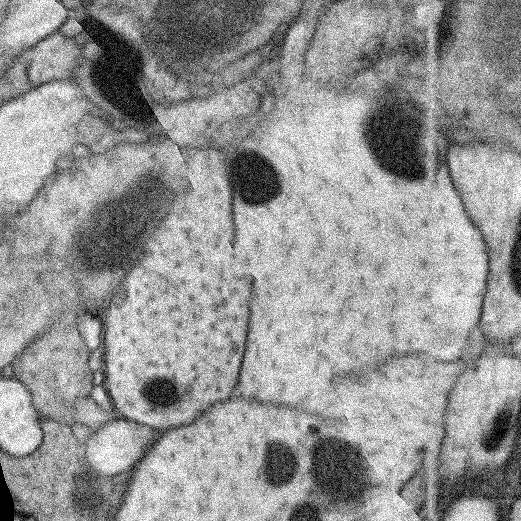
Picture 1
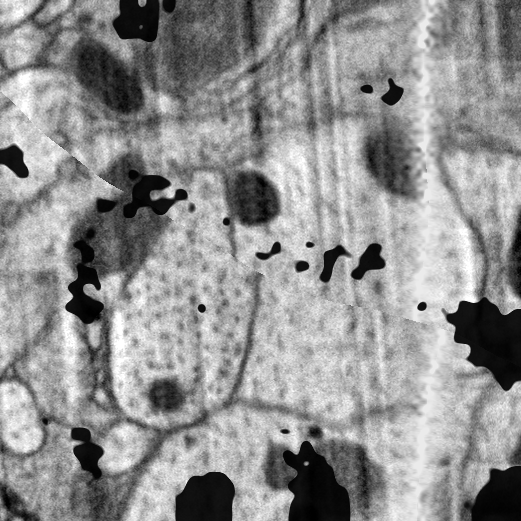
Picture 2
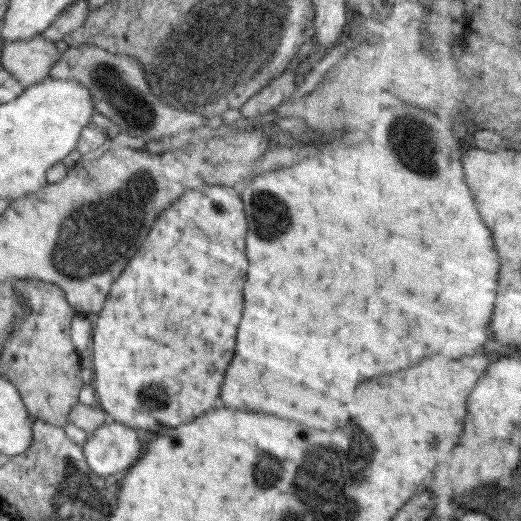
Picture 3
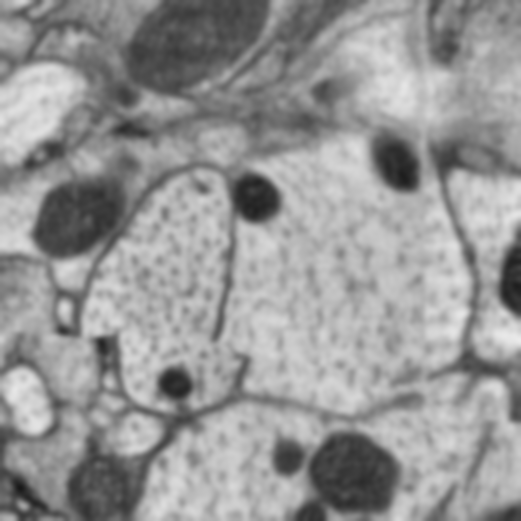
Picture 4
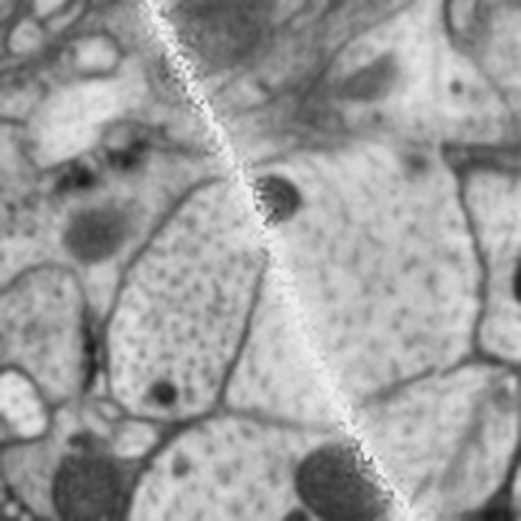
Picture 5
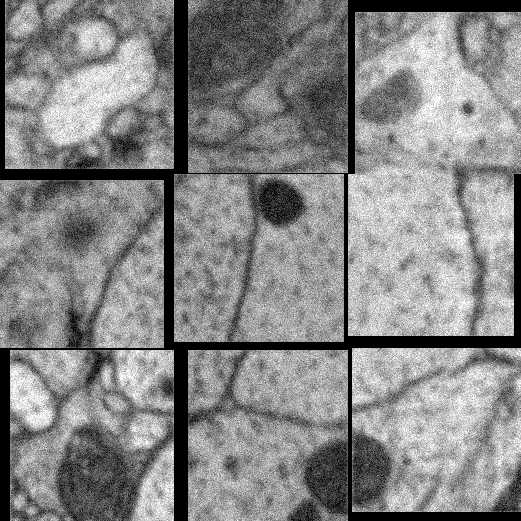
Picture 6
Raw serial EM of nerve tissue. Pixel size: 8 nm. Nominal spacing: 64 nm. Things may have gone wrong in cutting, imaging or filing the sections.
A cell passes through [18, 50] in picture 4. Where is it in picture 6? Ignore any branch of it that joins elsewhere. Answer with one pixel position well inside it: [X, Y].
[27, 20]

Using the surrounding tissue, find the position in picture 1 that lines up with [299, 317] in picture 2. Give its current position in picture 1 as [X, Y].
[275, 284]

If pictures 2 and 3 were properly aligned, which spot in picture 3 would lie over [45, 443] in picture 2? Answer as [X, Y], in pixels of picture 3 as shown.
[30, 444]

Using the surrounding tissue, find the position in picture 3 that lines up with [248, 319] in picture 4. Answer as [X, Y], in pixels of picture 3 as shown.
[265, 340]

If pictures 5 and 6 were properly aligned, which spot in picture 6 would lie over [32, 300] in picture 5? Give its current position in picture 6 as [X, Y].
[17, 297]

